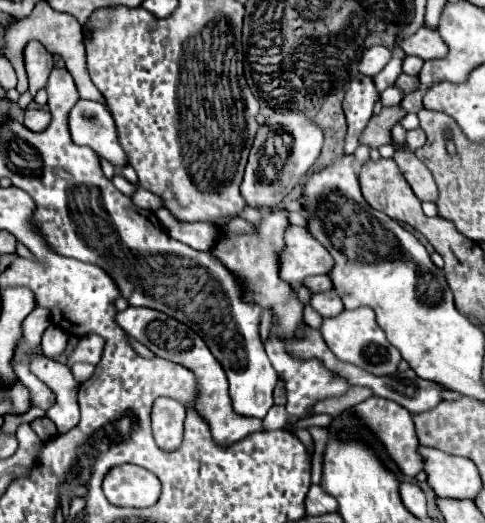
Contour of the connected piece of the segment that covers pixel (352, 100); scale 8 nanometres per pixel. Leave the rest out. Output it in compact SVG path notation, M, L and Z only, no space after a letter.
M360 74L352 78L350 88L348 88L344 102L342 102L346 122L348 122L348 132L346 132L346 140L344 140L344 154L354 154L354 150L358 148L358 136L366 128L368 120L372 118L372 108L378 98L380 98L380 94L378 94L372 78L360 76Z

